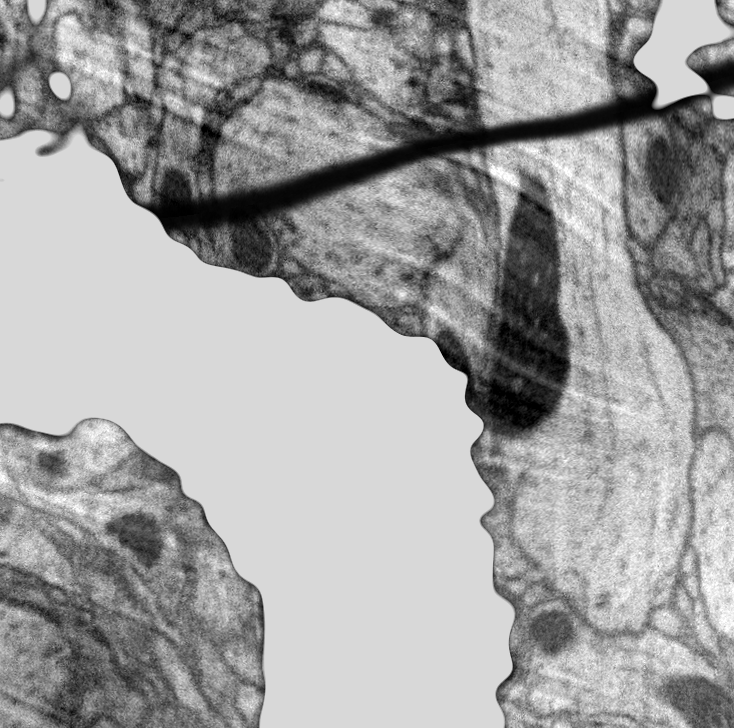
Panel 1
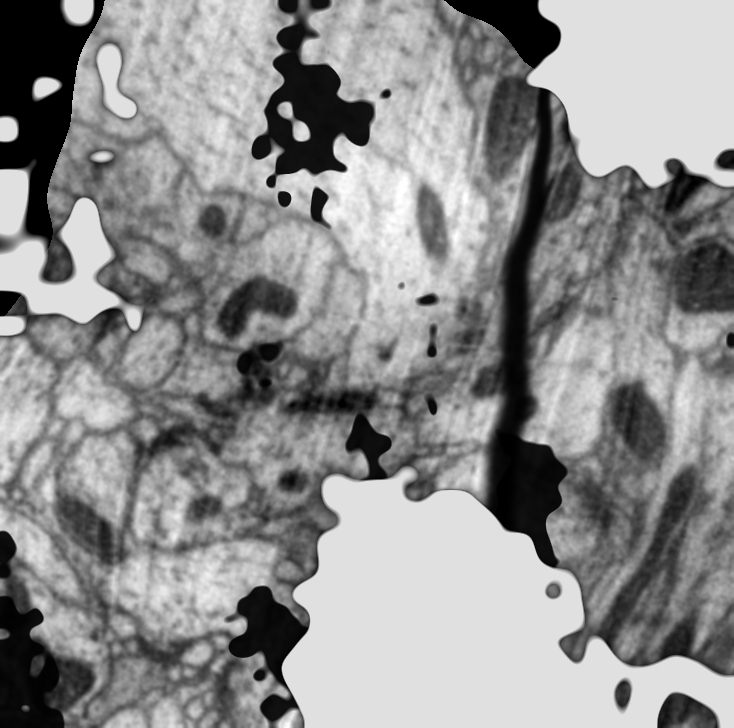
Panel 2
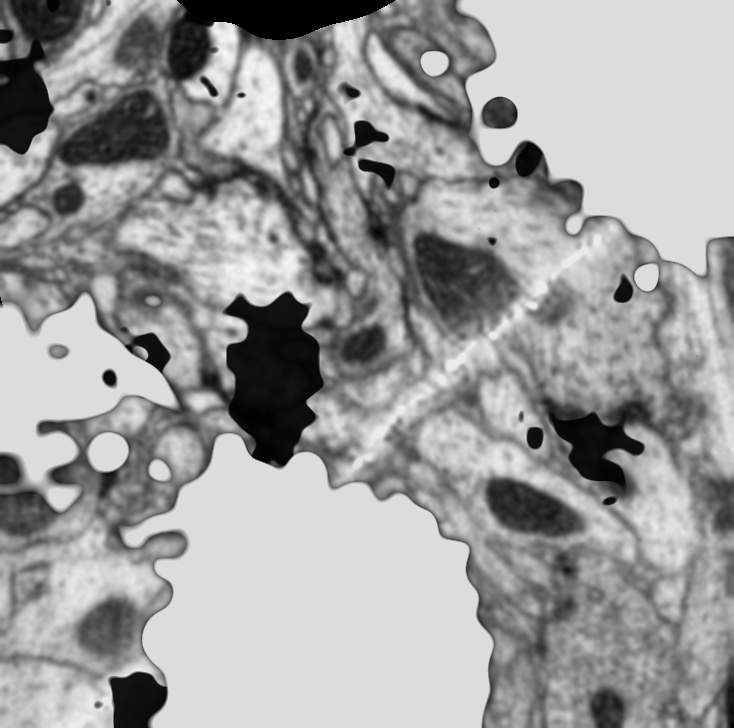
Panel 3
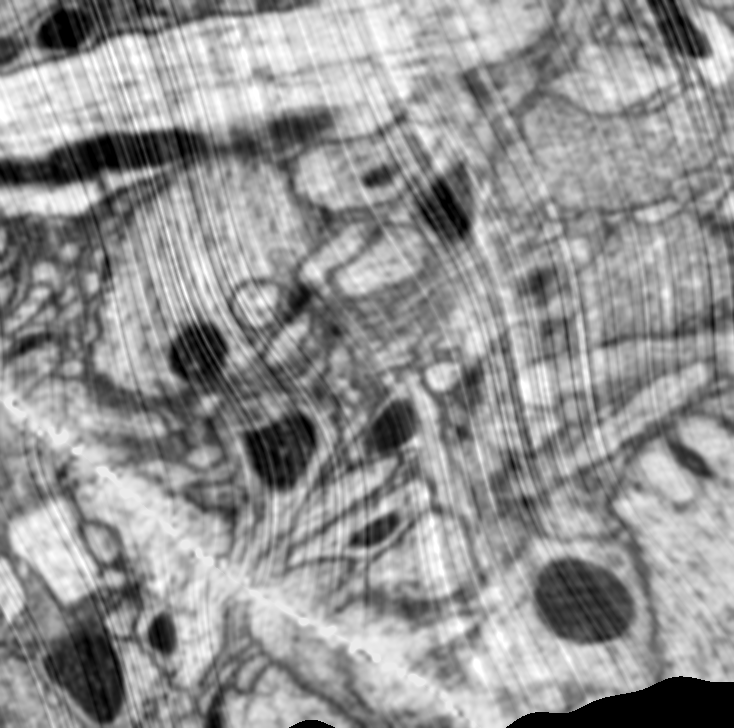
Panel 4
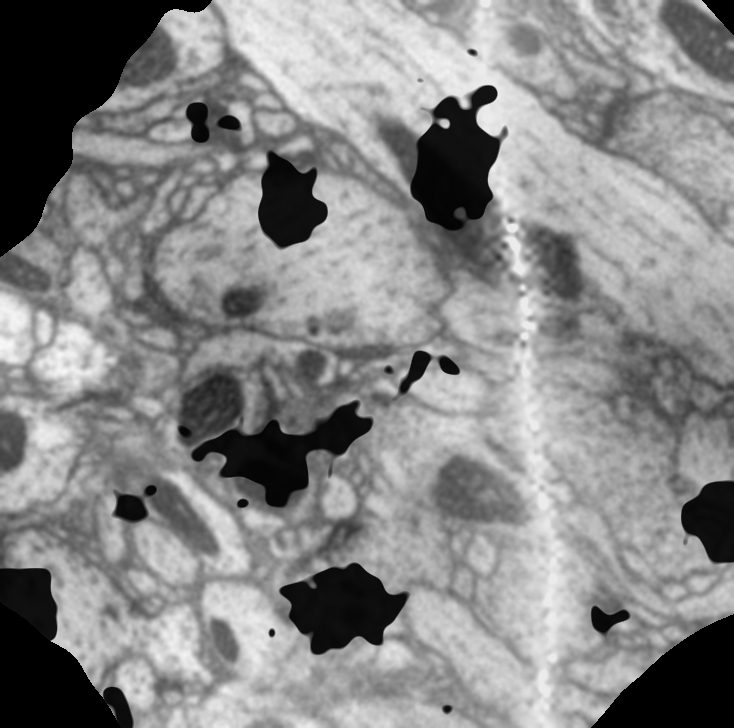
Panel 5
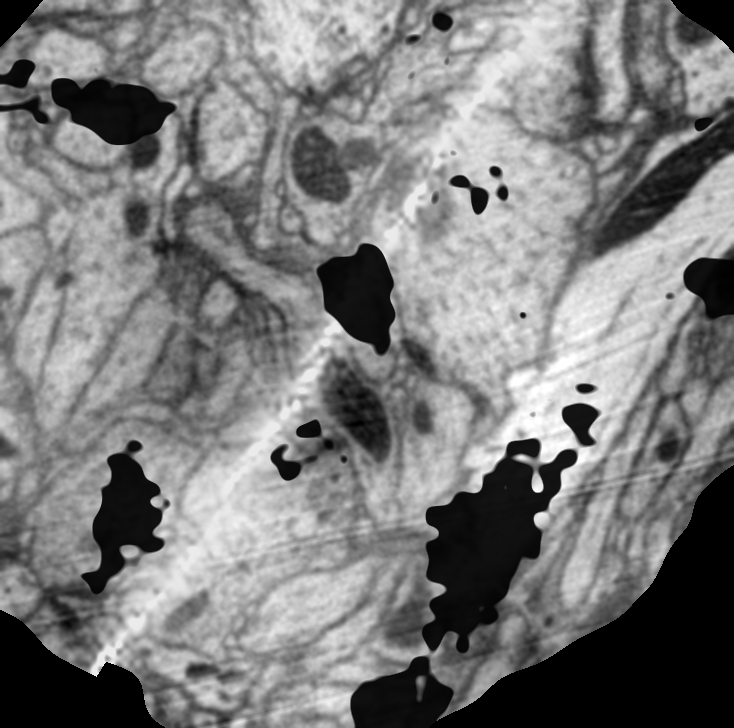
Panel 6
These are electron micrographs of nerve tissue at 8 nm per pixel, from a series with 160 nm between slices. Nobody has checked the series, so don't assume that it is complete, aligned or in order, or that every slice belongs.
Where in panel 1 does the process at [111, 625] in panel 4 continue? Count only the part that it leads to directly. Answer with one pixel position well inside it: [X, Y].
[28, 86]

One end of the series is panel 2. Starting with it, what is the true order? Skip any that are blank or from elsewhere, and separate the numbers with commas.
2, 3, 6, 4, 5, 1

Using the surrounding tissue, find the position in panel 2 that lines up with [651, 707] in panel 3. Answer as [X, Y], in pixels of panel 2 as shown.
[597, 199]

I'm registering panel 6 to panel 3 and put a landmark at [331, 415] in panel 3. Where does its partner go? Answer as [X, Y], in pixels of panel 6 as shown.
[260, 199]

